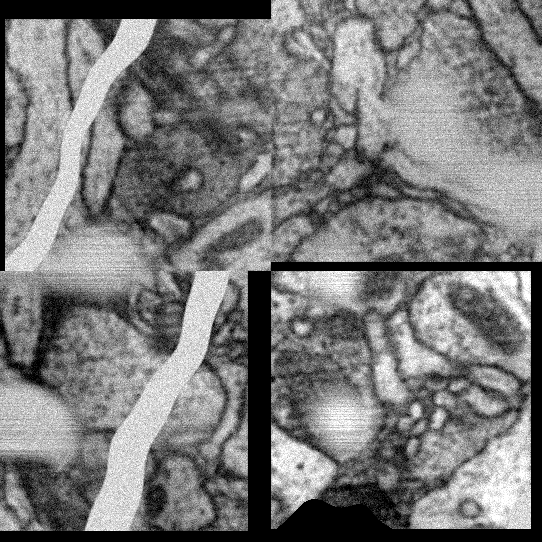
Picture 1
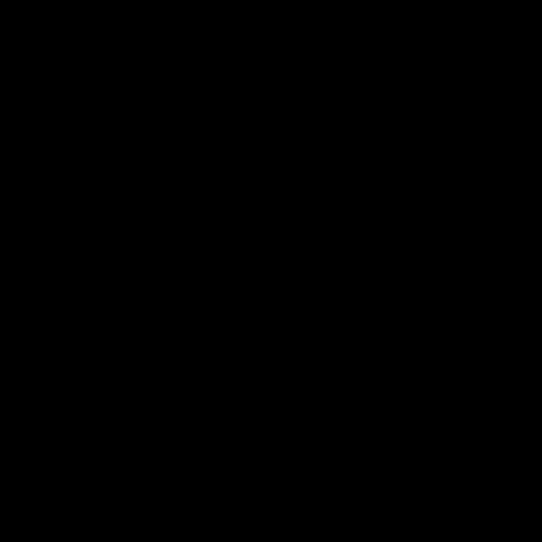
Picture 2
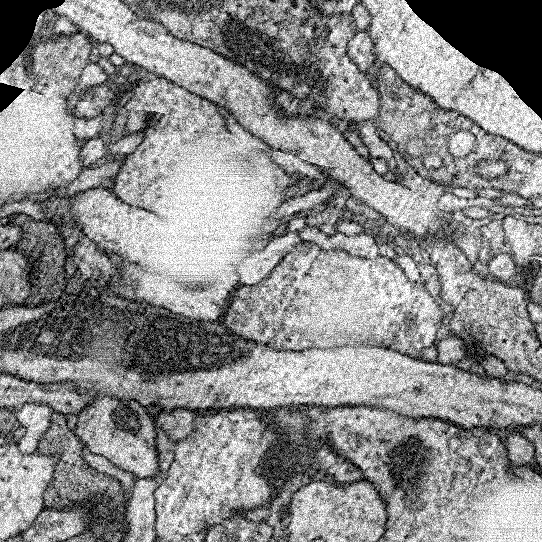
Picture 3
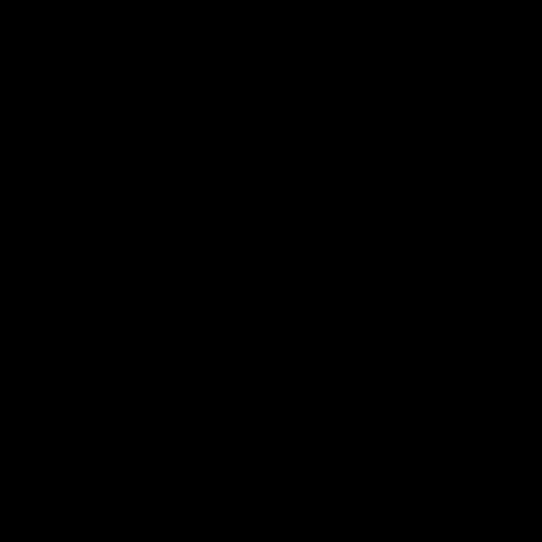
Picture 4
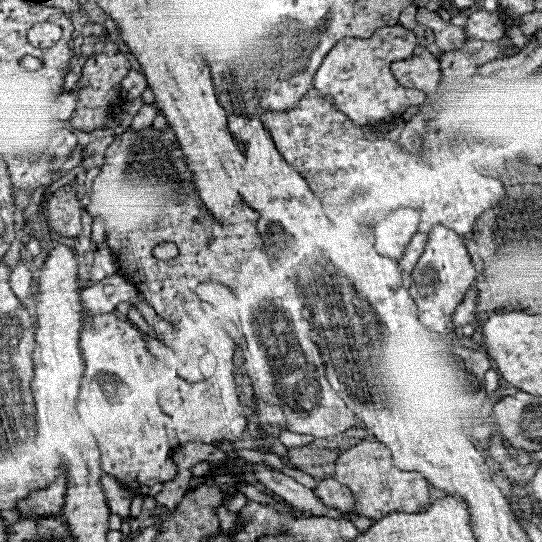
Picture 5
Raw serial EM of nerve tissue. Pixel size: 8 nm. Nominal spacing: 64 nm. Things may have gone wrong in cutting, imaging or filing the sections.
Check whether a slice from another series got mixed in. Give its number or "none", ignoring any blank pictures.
none

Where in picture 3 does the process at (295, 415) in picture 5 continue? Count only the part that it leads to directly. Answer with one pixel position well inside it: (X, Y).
(205, 304)

